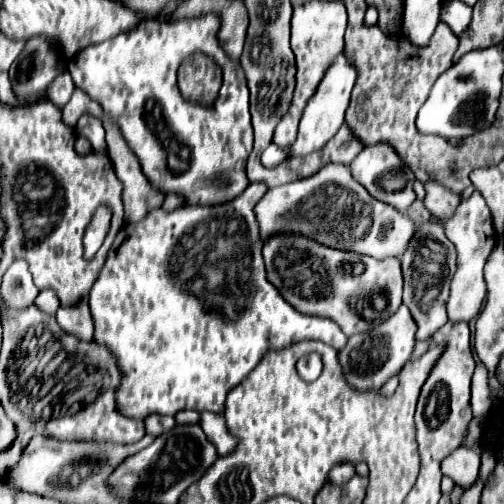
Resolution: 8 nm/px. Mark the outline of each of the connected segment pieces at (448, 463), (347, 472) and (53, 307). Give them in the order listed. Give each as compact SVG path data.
M466 446L454 450L442 462L442 474L450 476L454 484L460 486L462 490L468 490L470 486L476 484L478 470L480 470L480 452Z
M342 462L342 464L336 464L336 466L330 470L328 480L330 480L330 482L336 482L336 484L344 484L344 482L348 482L348 478L352 478L352 474L356 474L356 472L354 472L354 464Z
M42 290L40 294L38 294L38 298L36 298L36 302L34 302L42 312L46 312L46 314L56 314L56 310L58 310L58 306L60 306L60 300L56 298L56 292L54 290Z

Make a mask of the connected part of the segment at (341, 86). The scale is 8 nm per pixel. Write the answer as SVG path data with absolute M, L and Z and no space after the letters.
M340 54L332 64L330 64L330 70L324 74L320 86L316 88L314 96L308 100L306 108L304 108L304 114L302 114L302 120L300 120L300 130L298 130L298 140L294 142L290 154L284 154L280 152L276 146L268 146L262 156L260 156L260 162L264 168L272 168L274 164L278 164L280 160L286 160L286 156L308 156L312 152L318 152L336 132L338 128L342 126L344 122L344 112L348 108L348 102L350 102L350 92L354 88L354 82L356 82L356 68L354 68L354 62Z

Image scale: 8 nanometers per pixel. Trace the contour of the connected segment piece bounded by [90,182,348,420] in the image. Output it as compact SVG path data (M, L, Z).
M254 182L250 184L240 196L236 196L232 202L220 204L220 206L182 206L174 212L164 212L162 208L156 208L148 212L146 218L142 218L136 224L124 224L124 228L118 234L116 246L112 246L112 256L106 258L92 290L90 290L90 310L94 318L94 340L100 344L110 346L110 350L116 354L122 370L122 384L120 390L116 392L118 400L118 410L120 414L136 420L144 420L148 414L168 414L174 416L180 410L198 410L198 412L224 412L224 400L228 392L238 386L254 368L256 364L264 358L268 350L284 350L292 346L294 342L302 340L322 340L336 350L342 350L348 342L348 336L342 334L336 322L320 316L306 316L294 310L282 296L280 292L266 280L266 270L262 268L262 238L260 238L260 228L254 216L254 206L256 202L268 192L268 186L264 182Z

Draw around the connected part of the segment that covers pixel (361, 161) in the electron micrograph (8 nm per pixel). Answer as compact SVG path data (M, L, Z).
M386 142L374 144L374 146L366 146L352 160L350 168L352 168L352 176L368 190L370 196L374 196L380 202L386 202L386 204L394 206L400 212L406 212L408 206L416 200L416 194L414 194L414 180L416 180L416 176L406 166L406 162L396 154L396 150L390 144L386 144Z

